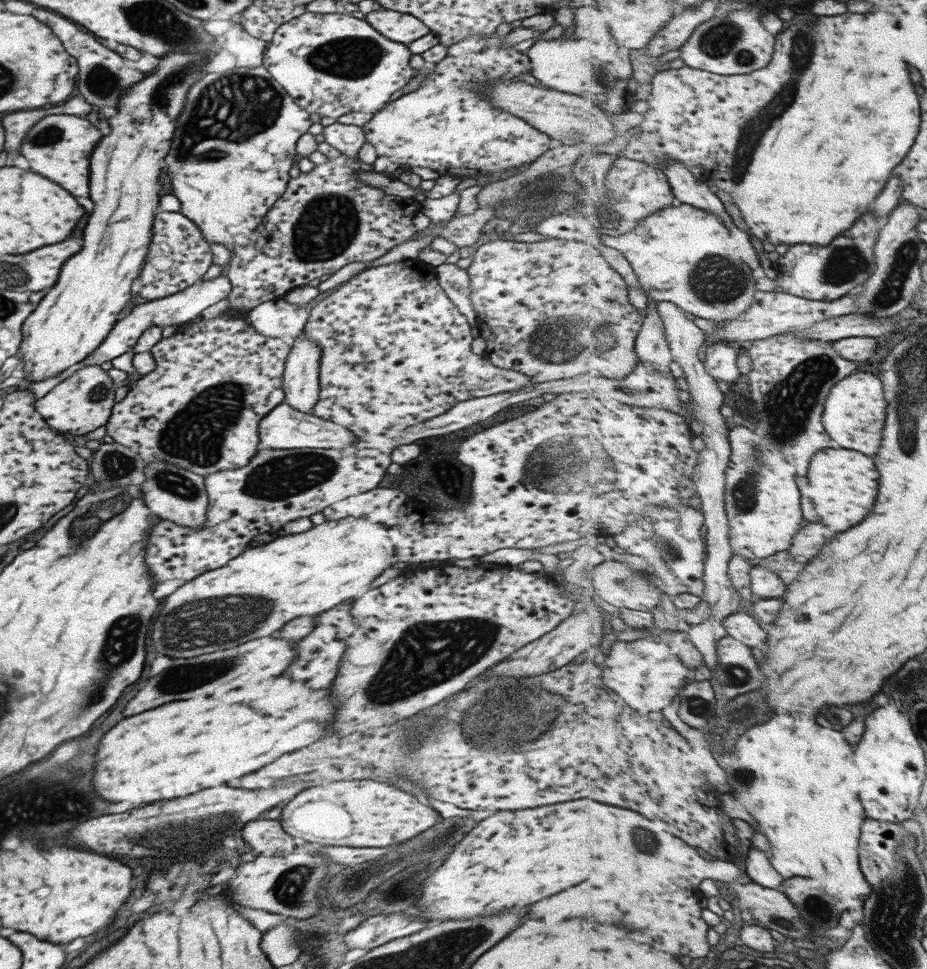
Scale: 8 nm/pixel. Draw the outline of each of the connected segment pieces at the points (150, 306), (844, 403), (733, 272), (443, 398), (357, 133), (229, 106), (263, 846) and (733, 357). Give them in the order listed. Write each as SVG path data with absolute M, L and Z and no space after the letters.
M224 272L209 280L199 280L181 290L181 292L160 299L145 301L133 307L132 310L129 311L129 314L124 316L120 321L115 321L111 330L107 333L107 336L103 338L99 346L97 346L93 352L90 352L81 360L81 364L83 364L83 366L97 366L103 364L103 362L107 362L107 360L110 361L112 358L115 358L115 356L125 354L125 352L131 350L132 346L137 342L139 335L145 329L151 328L152 326L158 326L163 329L165 326L197 320L203 308L213 306L215 302L226 298L229 293L230 282Z
M858 371L836 384L825 401L824 425L839 446L858 450L870 457L877 456L888 420L888 400L880 376Z
M680 203L678 207L667 207L633 225L633 229L624 235L612 237L601 234L602 242L615 248L631 262L648 298L657 302L677 303L682 309L706 321L735 320L748 312L756 300L757 282L753 269L732 252L731 232L718 214L709 214L690 204Z
M419 259L399 260L399 262L363 269L356 275L353 275L348 281L319 297L318 302L310 308L309 316L302 328L304 336L312 340L320 348L318 358L318 383L320 387L317 394L317 402L312 406L313 416L329 420L329 422L335 422L335 424L339 424L339 426L352 432L357 438L361 438L367 434L383 434L405 430L405 428L443 414L456 402L515 391L532 383L532 378L524 374L514 370L497 368L486 357L483 359L482 355L471 353L469 347L473 340L473 336L471 336L469 331L471 325L455 308L451 300L445 296L443 289L438 285L435 273L435 267L425 264Z
M337 122L323 127L321 135L326 144L335 148L340 154L347 154L349 157L356 157L365 142L361 128Z
M263 64L204 74L187 92L185 106L177 117L171 145L162 164L169 170L167 176L171 180L172 195L180 202L179 212L191 220L209 244L217 243L231 250L239 237L245 238L256 229L271 205L286 190L287 171L301 158L295 151L295 144L311 124L308 114L273 80Z
M253 819L241 828L242 840L254 851L275 854L277 850L291 850L293 837L289 836L278 819Z
M719 341L708 343L705 348L705 366L717 380L735 382L744 377L737 366L739 351L733 348L730 343Z

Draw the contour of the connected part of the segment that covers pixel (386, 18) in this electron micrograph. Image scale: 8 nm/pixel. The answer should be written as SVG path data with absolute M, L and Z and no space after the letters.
M393 10L369 12L364 15L364 21L385 38L404 45L431 32L418 18Z

